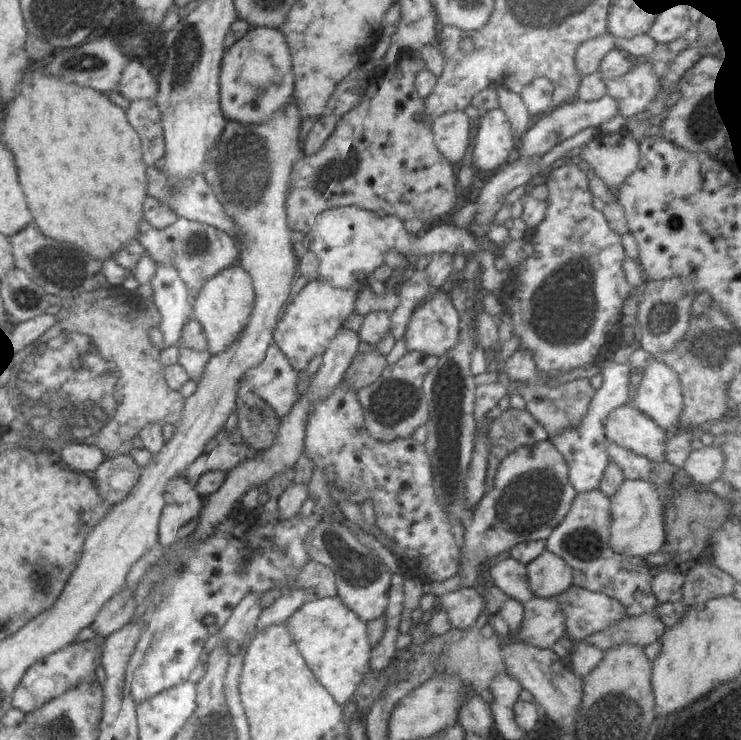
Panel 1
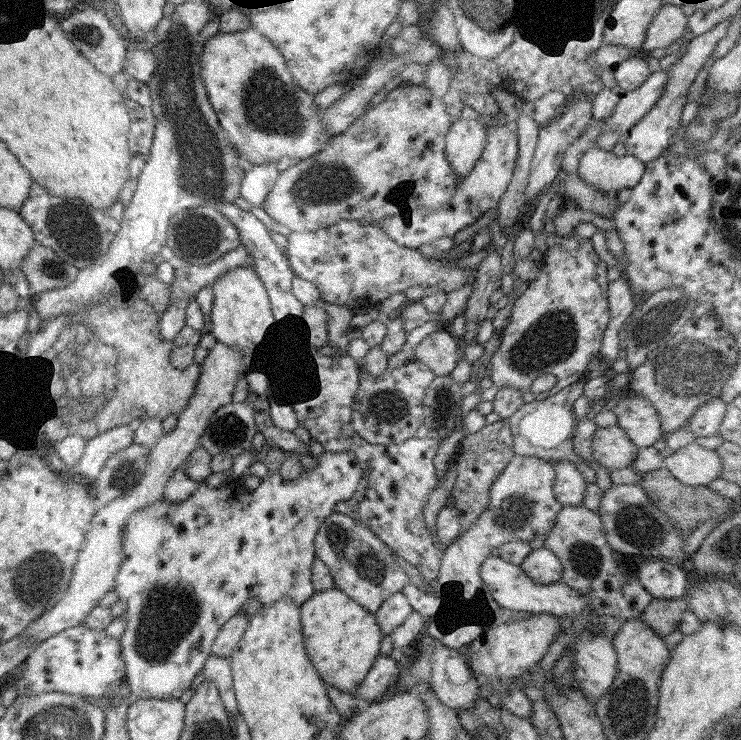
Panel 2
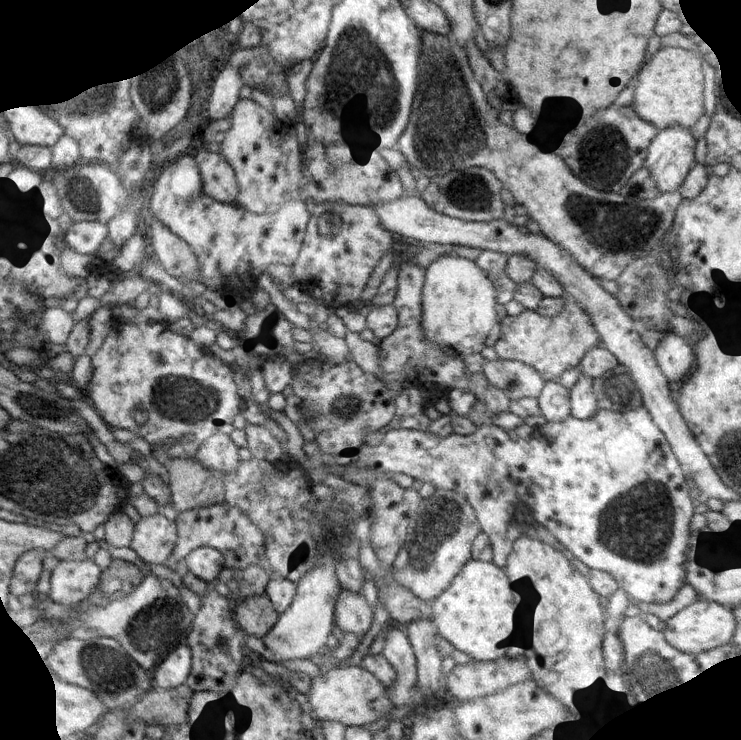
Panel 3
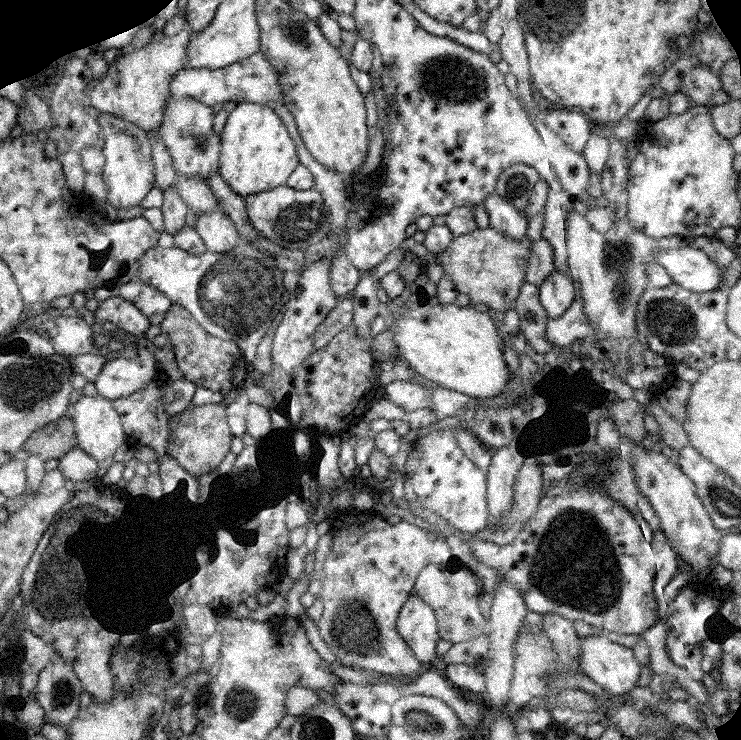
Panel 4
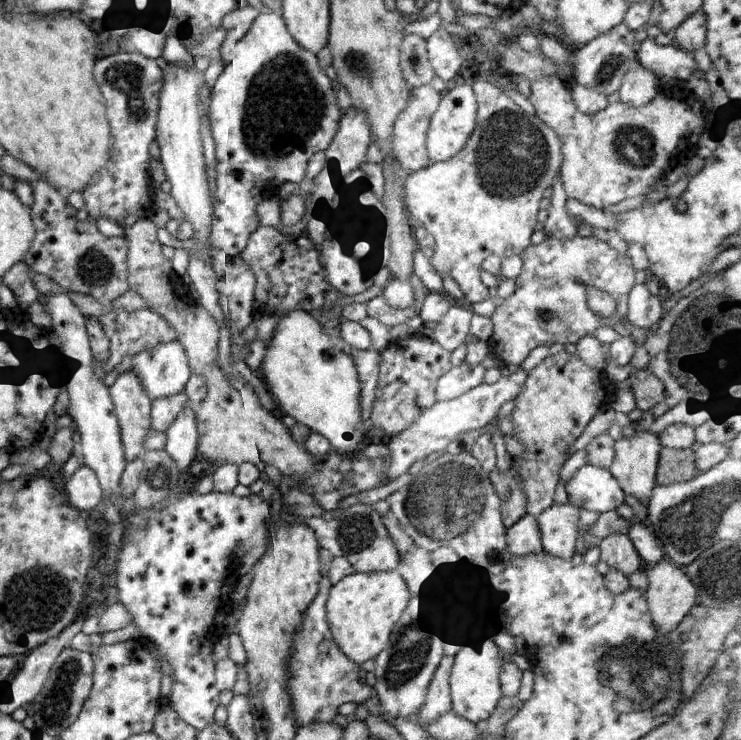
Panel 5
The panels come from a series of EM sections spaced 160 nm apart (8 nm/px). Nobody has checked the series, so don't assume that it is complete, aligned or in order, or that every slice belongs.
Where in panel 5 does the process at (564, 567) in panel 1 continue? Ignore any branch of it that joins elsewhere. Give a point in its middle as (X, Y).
(559, 525)

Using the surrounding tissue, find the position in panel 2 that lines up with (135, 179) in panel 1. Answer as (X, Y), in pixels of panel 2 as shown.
(129, 155)

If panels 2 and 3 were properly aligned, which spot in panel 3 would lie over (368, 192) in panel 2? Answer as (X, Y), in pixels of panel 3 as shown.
(308, 188)

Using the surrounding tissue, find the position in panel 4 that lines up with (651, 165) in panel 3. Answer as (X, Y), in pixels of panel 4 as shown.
(700, 281)

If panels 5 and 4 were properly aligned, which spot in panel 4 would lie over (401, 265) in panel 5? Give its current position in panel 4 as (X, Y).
(394, 480)

